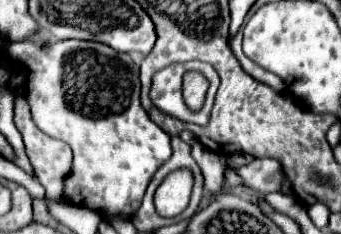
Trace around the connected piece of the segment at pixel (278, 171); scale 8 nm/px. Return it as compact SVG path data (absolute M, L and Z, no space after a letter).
M255 158L251 164L237 170L239 176L245 180L247 188L259 192L279 192L285 172L279 160L275 158Z

